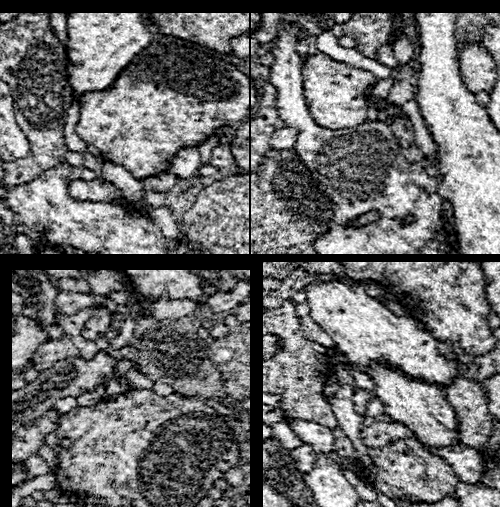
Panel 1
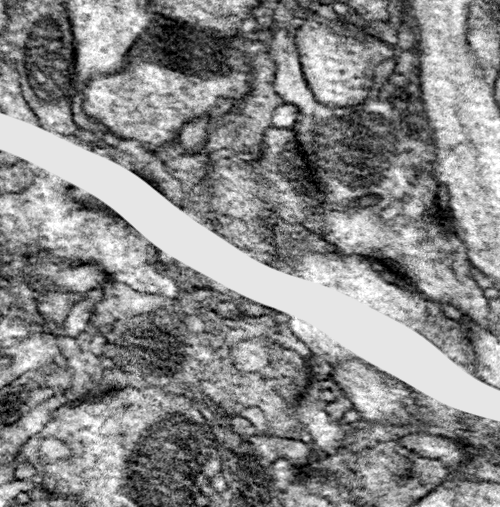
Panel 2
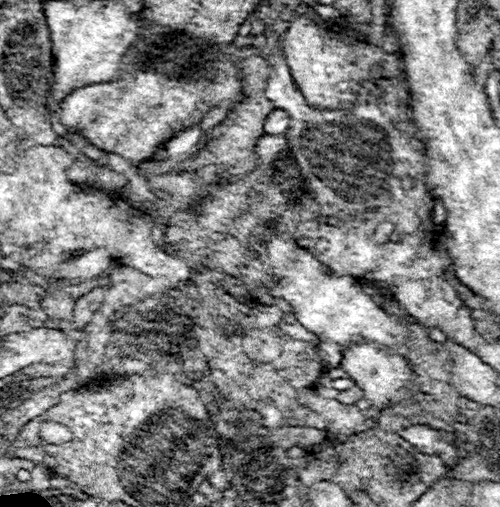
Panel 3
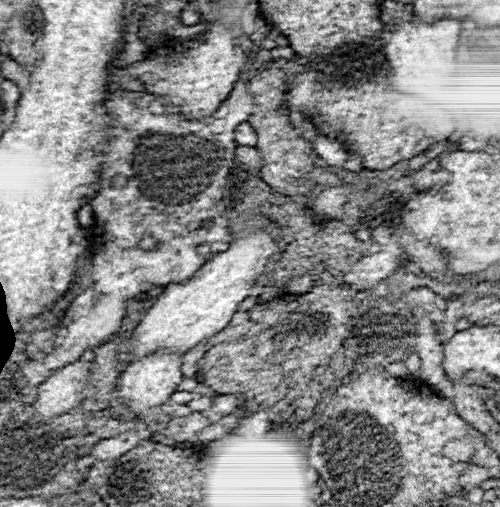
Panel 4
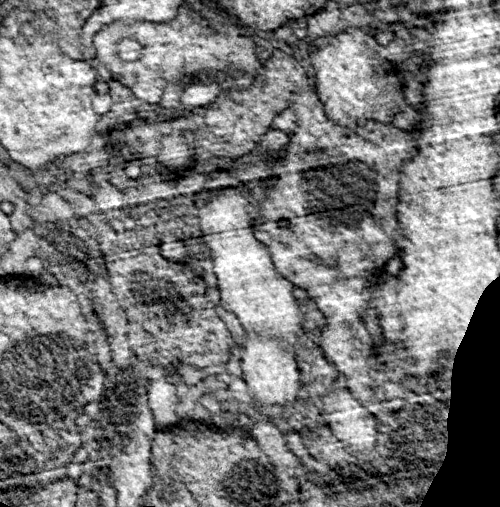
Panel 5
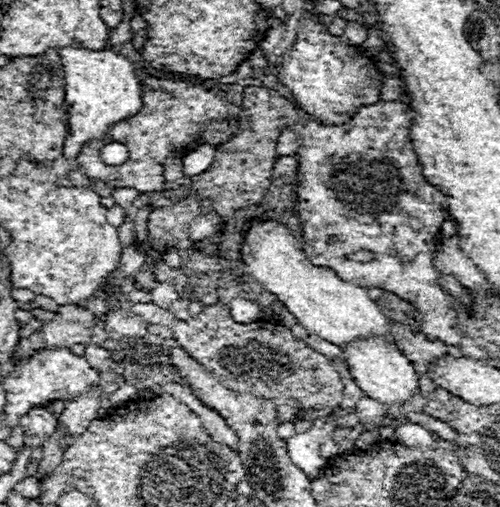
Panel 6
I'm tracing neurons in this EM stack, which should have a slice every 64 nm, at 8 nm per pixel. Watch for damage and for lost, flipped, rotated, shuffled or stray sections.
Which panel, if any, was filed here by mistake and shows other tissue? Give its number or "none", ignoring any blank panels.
none

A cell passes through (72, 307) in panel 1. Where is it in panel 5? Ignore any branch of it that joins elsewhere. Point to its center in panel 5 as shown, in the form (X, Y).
(21, 219)

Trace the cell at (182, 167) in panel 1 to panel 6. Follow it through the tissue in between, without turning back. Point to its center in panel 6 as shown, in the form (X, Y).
(202, 157)

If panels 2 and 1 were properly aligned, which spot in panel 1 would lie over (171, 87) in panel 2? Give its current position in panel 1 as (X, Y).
(168, 107)

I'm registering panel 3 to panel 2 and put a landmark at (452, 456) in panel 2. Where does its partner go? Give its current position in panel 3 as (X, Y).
(450, 454)

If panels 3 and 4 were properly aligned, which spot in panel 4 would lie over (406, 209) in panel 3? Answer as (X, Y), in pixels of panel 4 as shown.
(120, 210)

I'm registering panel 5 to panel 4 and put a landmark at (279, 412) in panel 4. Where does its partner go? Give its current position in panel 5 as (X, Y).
(144, 368)

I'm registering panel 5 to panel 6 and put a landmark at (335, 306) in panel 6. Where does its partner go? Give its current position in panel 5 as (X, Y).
(256, 285)

